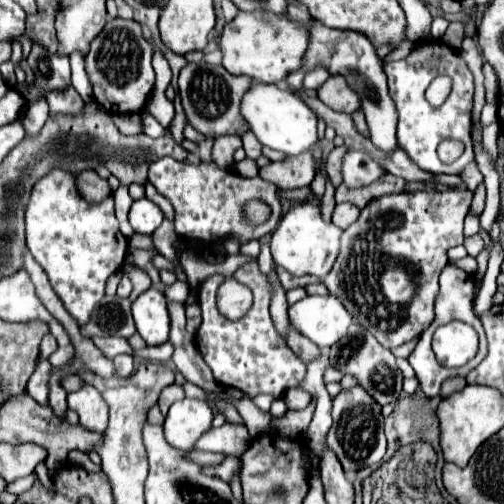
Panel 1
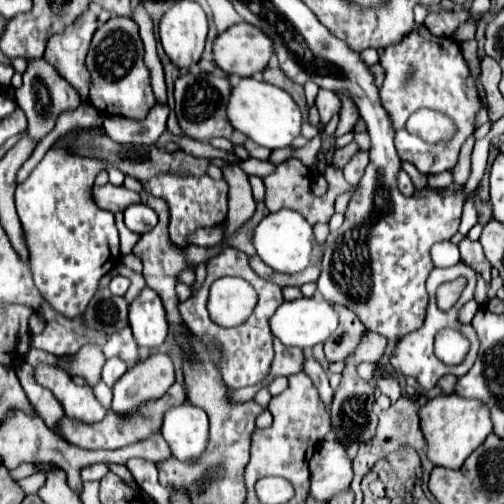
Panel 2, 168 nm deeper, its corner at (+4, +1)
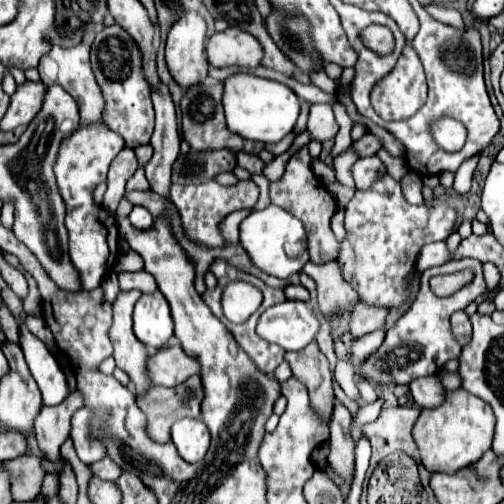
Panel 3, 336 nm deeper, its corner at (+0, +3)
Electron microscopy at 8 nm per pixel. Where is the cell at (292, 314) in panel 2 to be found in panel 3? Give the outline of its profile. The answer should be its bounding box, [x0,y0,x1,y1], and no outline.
[257,301,319,351]

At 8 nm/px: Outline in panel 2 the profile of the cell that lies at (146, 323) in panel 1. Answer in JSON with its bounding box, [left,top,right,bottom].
[129,287,167,349]

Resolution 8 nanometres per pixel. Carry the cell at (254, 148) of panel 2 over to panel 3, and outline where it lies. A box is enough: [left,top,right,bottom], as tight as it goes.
[265,133,293,155]

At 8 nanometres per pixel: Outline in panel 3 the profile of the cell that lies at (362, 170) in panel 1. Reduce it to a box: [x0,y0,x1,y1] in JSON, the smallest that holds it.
[351,155,385,189]

